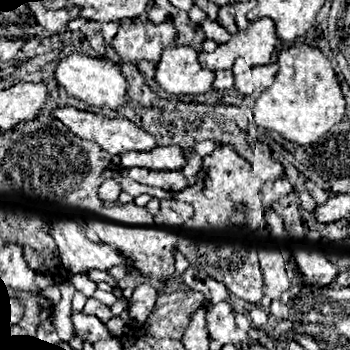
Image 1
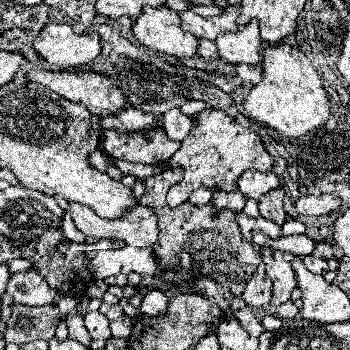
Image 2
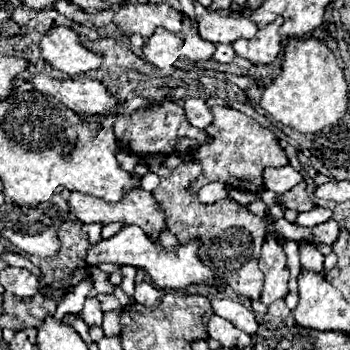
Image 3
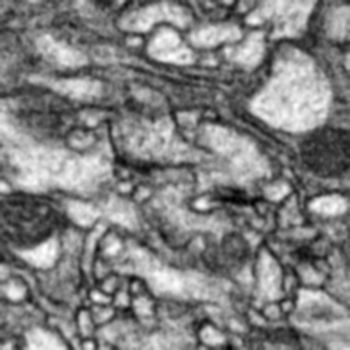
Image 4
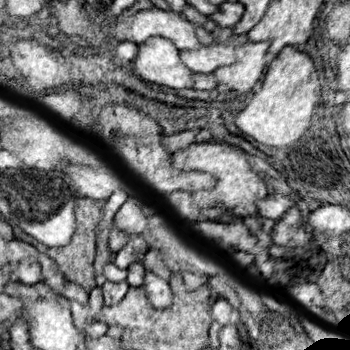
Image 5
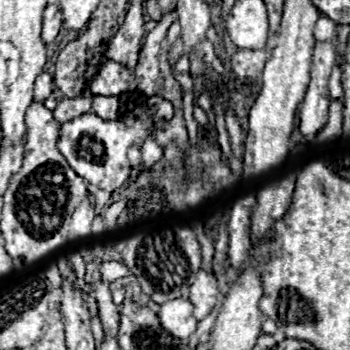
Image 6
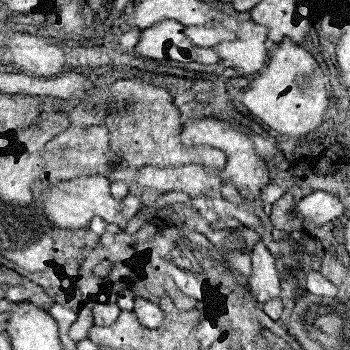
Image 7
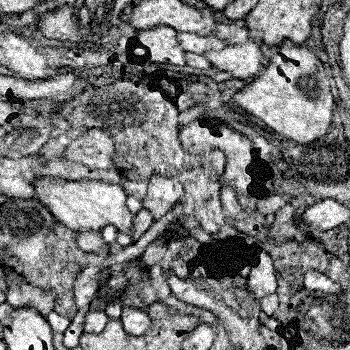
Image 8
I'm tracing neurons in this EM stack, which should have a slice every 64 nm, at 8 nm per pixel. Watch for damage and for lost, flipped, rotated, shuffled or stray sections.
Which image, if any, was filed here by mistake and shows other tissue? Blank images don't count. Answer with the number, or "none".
6

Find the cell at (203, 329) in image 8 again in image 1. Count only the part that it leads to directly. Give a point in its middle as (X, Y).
(222, 321)

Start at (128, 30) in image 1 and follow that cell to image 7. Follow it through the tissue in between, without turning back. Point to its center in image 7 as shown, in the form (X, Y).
(162, 6)

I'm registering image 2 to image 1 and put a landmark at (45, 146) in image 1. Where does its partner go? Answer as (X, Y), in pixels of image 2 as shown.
(29, 103)

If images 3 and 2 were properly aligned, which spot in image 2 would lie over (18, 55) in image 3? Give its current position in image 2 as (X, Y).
(5, 51)

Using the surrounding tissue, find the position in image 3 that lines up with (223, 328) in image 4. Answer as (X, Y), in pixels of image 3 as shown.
(231, 325)

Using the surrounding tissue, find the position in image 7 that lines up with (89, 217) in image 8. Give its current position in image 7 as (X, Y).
(77, 213)

